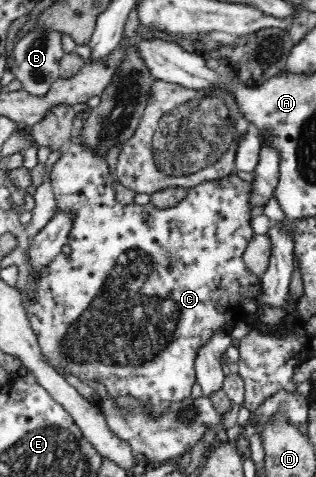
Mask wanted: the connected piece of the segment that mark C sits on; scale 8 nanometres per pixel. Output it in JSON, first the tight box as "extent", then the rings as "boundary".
{"extent":[27,143,261,416],"boundary":[[[72,143],[69,144],[64,149],[64,155],[57,161],[53,167],[51,167],[51,172],[46,174],[46,178],[49,178],[49,183],[51,189],[53,191],[53,196],[55,196],[55,200],[57,202],[56,213],[72,213],[73,219],[71,219],[71,231],[67,233],[67,245],[69,245],[71,252],[65,253],[61,252],[57,254],[57,257],[53,258],[53,261],[50,261],[49,266],[43,269],[43,273],[41,273],[41,277],[39,277],[38,282],[38,290],[36,291],[36,298],[34,299],[33,303],[30,303],[27,307],[27,318],[29,318],[29,324],[31,324],[31,330],[35,334],[37,338],[37,344],[39,344],[39,348],[41,348],[41,354],[45,356],[45,361],[51,365],[51,367],[55,368],[59,374],[63,377],[67,375],[74,375],[79,380],[83,382],[87,382],[90,384],[91,382],[95,383],[102,383],[105,389],[111,395],[132,395],[133,397],[138,397],[141,401],[148,401],[151,406],[151,412],[155,414],[155,416],[161,416],[168,408],[169,403],[171,401],[183,401],[185,397],[189,397],[191,395],[191,387],[193,387],[193,383],[196,382],[196,375],[195,375],[195,368],[194,368],[194,361],[195,355],[197,355],[197,349],[201,347],[201,345],[207,343],[207,339],[213,335],[213,332],[217,331],[217,329],[225,329],[231,332],[233,327],[237,325],[237,323],[241,323],[241,321],[247,321],[250,324],[257,324],[257,309],[259,309],[261,305],[260,295],[261,295],[261,281],[258,279],[253,273],[249,272],[249,269],[245,266],[243,258],[243,252],[245,251],[245,247],[247,247],[249,241],[251,241],[252,237],[254,236],[253,228],[251,228],[251,224],[249,223],[249,217],[252,213],[250,211],[249,206],[249,197],[250,197],[250,189],[251,189],[251,182],[243,181],[243,179],[239,179],[235,173],[229,175],[225,178],[220,178],[217,180],[212,181],[205,181],[200,183],[199,185],[195,185],[195,187],[189,188],[186,191],[185,198],[177,205],[177,207],[171,207],[171,209],[163,209],[160,211],[156,209],[151,204],[146,205],[121,205],[116,201],[115,193],[113,189],[113,183],[117,182],[114,177],[109,175],[109,171],[107,170],[107,163],[106,159],[104,159],[98,153],[93,152],[93,149],[84,149],[81,145],[73,145]]]}

